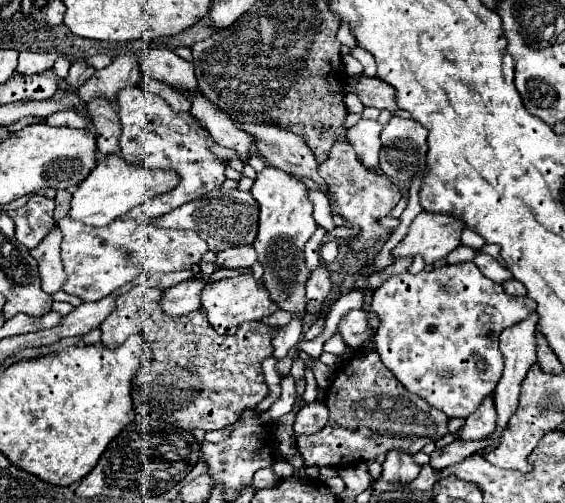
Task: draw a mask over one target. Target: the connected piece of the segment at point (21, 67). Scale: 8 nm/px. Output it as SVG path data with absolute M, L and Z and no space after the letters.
M22 51L20 59L18 59L16 73L20 73L20 75L38 75L38 73L44 73L46 69L54 67L54 63L56 63L58 57L60 57L58 53Z

